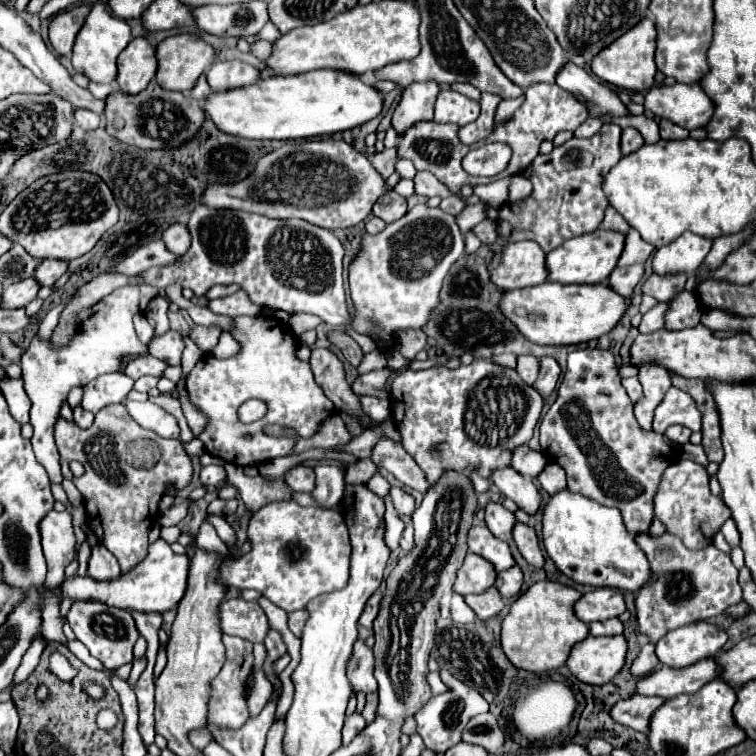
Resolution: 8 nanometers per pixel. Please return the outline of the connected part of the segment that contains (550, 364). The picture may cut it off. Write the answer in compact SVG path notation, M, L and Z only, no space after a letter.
M546 356L546 358L540 358L540 374L534 382L534 388L544 396L548 398L554 388L556 388L556 382L558 382L558 376L560 376L560 366L556 364L554 358Z

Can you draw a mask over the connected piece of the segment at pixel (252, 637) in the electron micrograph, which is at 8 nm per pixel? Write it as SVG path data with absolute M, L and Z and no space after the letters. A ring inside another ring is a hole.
M230 598L220 604L218 612L220 628L224 634L240 636L250 642L262 642L268 634L268 618L258 602Z

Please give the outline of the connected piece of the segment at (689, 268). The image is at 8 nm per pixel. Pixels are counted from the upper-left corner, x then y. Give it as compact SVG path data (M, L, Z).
M682 234L674 242L660 246L654 254L654 272L688 272L694 274L712 248L710 238L698 234Z

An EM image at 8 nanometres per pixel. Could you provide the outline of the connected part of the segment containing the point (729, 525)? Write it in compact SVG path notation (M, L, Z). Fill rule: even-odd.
M728 518L728 520L722 524L720 532L724 534L724 538L726 538L728 544L732 544L732 546L738 546L738 544L740 544L740 534L738 534L738 530L736 530L732 518Z

